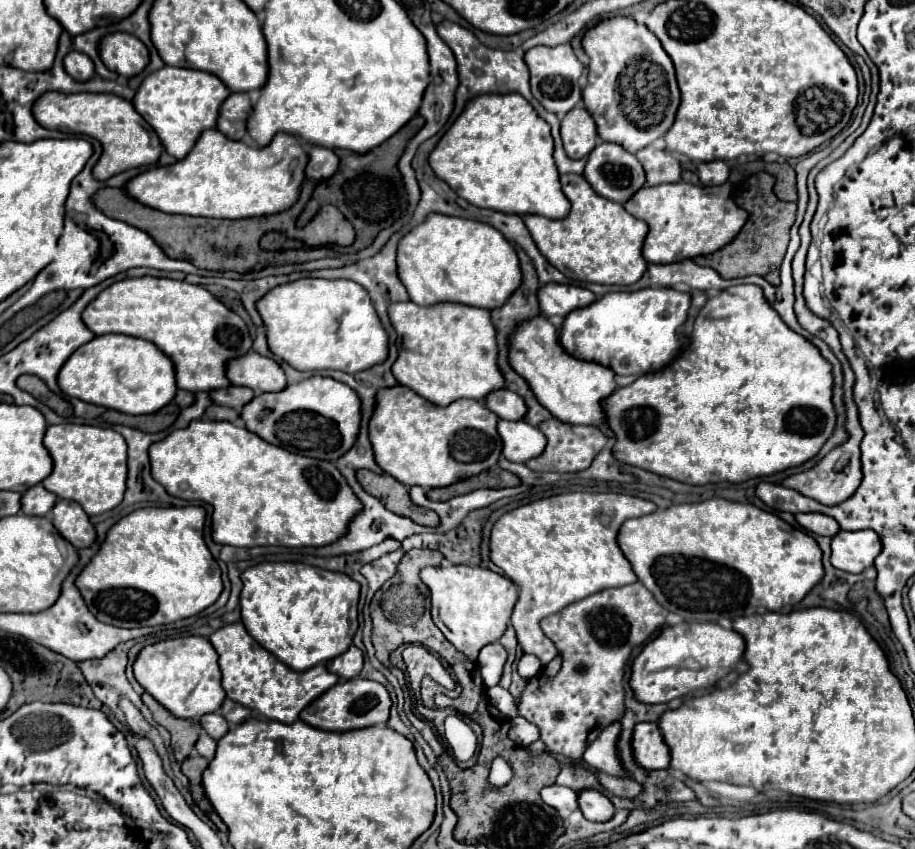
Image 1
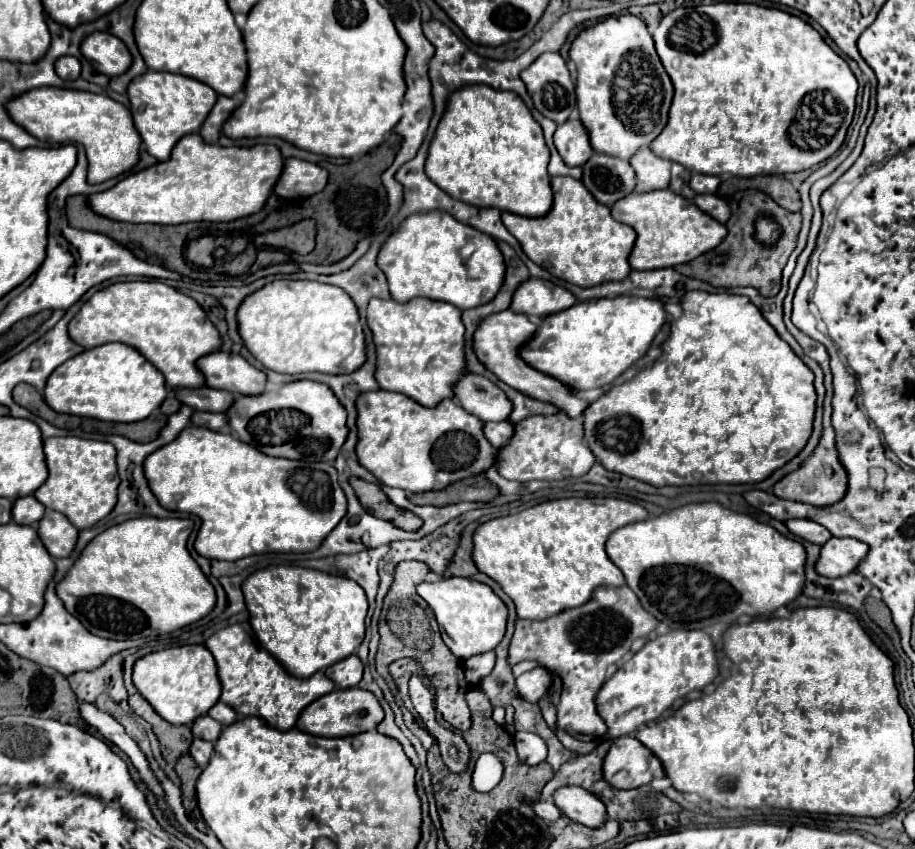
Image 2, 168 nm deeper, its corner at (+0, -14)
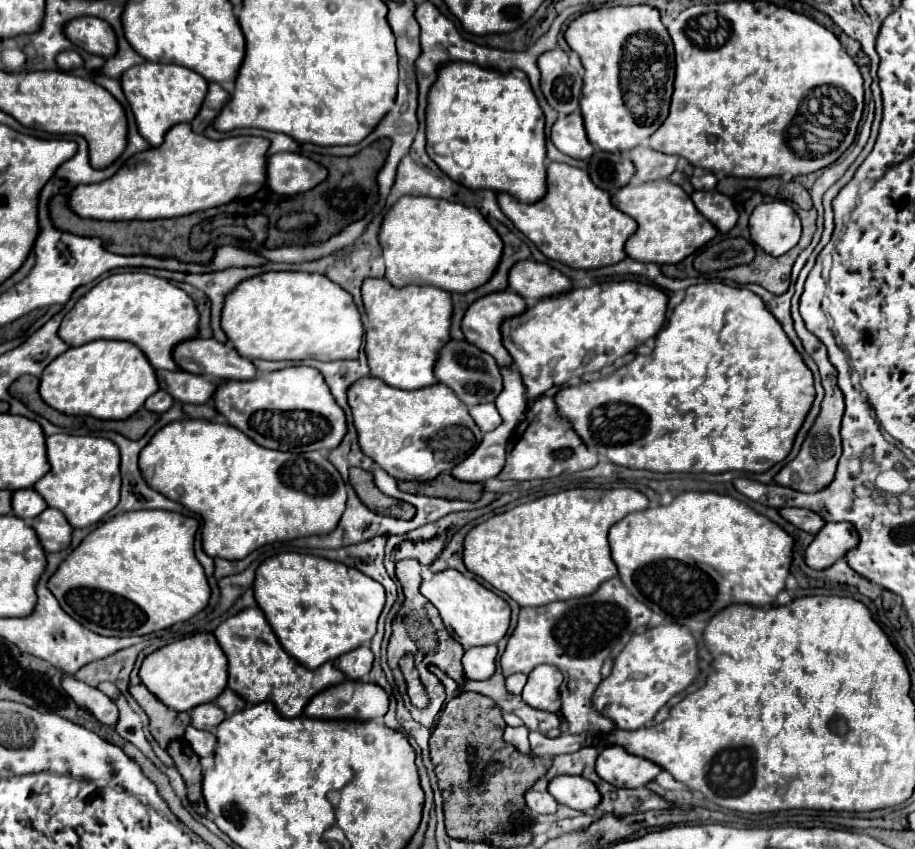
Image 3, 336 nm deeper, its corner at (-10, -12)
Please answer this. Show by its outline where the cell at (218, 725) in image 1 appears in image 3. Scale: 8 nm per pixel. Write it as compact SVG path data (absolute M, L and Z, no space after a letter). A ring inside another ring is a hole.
M214 704L196 706L196 710L192 710L192 726L198 730L216 732L216 728L224 722L224 718L226 718L226 714Z

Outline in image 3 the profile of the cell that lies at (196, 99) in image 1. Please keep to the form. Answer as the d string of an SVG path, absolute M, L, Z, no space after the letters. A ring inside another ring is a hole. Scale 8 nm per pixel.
M138 64L124 72L120 84L132 106L138 132L150 142L150 146L160 146L172 126L192 122L198 116L202 102L208 94L208 82L200 74L176 64Z

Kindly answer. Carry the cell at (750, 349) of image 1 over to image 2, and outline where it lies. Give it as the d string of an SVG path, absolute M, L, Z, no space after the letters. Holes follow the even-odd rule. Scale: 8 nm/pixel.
M702 290L686 292L682 302L682 316L670 324L670 336L662 342L662 356L644 372L638 372L632 380L612 386L598 400L588 404L582 412L584 420L584 438L588 448L596 458L600 458L606 470L626 474L630 478L648 482L652 486L698 486L698 484L756 484L766 480L774 470L782 468L788 460L792 460L800 448L810 438L812 420L816 410L816 390L814 390L814 374L808 366L792 352L792 348L776 334L776 330L764 320L760 310L750 302L748 296L736 294L710 294Z

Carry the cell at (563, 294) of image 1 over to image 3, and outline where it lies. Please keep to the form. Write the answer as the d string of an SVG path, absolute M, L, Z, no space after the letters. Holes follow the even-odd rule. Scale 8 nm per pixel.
M524 260L510 270L510 290L520 294L524 300L530 298L532 302L538 302L570 292L572 282L560 270L548 264Z

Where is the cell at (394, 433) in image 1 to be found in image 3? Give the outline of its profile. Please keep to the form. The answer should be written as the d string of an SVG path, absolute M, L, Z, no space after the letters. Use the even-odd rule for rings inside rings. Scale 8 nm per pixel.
M362 378L350 388L350 408L354 416L354 426L358 430L358 440L362 452L374 460L376 466L386 470L392 478L406 482L430 482L442 472L450 472L456 464L464 462L482 442L482 430L476 426L474 418L468 412L468 406L448 388L448 386L430 386L430 390L396 390L386 386L382 380L376 378Z

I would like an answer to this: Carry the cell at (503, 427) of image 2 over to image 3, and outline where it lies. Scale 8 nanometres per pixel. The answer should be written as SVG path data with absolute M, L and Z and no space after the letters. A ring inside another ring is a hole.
M482 404L482 406L472 406L470 414L474 416L474 422L478 422L482 432L490 432L496 428L496 424L502 424L502 418L496 410L494 404Z

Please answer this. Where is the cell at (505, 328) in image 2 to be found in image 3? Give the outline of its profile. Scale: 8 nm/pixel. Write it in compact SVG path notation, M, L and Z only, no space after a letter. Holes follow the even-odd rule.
M496 292L496 294L490 294L490 296L484 296L480 300L476 300L464 314L464 320L462 320L462 332L466 336L466 340L474 346L478 346L480 350L484 350L486 354L492 354L494 360L498 362L500 368L504 366L512 366L514 360L512 356L504 350L504 344L502 344L502 332L500 332L500 326L502 326L502 320L506 318L512 318L512 316L520 316L528 310L528 304L514 292Z

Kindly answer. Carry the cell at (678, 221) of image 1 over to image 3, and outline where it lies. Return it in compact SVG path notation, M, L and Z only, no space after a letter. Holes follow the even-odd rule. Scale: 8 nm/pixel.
M670 180L624 186L612 196L612 202L620 212L632 216L638 222L634 238L626 242L626 254L638 262L654 262L660 266L678 264L718 234L716 226L712 226L712 222L696 210L690 196Z

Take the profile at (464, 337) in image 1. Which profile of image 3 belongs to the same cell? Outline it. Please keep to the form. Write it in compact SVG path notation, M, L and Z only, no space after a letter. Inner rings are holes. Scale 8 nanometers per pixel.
M366 280L362 298L368 314L366 356L372 376L400 390L420 390L438 384L434 366L440 350L452 338L452 294L432 286L406 286L398 290L386 280Z

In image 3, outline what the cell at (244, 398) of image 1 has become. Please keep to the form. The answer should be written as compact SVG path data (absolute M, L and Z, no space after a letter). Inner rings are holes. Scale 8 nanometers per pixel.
M158 370L158 382L162 390L166 390L174 396L174 400L184 404L206 404L214 398L214 392L218 388L214 382L188 372L170 374L168 370Z

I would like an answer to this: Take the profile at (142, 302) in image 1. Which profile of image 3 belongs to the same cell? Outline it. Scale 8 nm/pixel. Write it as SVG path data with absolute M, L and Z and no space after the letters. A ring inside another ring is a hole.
M124 272L100 280L84 298L80 298L76 306L64 316L60 324L60 336L70 346L82 346L94 340L128 340L134 342L148 356L150 364L154 364L158 370L176 372L180 370L180 366L172 356L174 348L184 340L198 338L198 322L200 314L196 310L196 304L184 290L158 276L150 276L144 272Z

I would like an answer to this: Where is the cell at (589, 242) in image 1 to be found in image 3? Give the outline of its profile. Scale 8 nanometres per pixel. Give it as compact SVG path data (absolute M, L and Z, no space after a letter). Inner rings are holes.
M552 162L548 166L548 194L536 204L524 204L510 194L498 194L502 212L526 234L538 250L576 270L596 270L626 260L624 244L638 230L636 220L616 210L606 190L598 190L586 170Z

